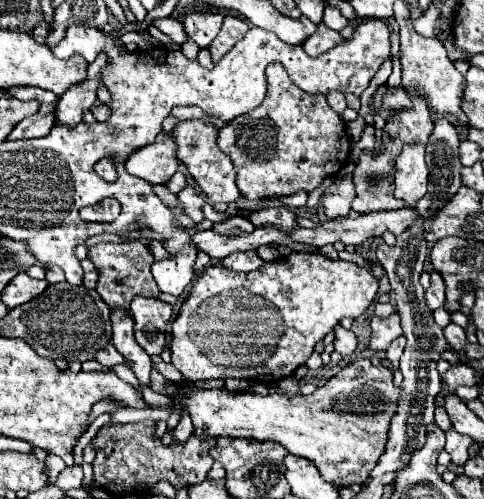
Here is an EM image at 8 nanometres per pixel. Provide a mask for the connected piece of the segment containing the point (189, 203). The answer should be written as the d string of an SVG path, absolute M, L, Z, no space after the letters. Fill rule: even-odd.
M189 182L179 194L177 194L177 198L179 198L179 202L183 204L183 208L185 208L185 214L193 220L193 222L201 222L205 216L203 216L203 210L201 210L201 206L207 202L205 200L205 196L203 194L199 194L197 192L197 188Z

